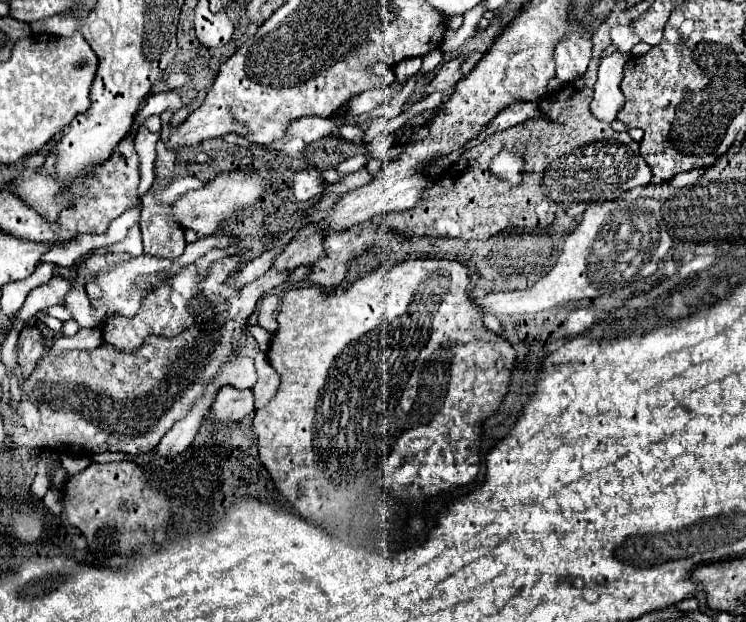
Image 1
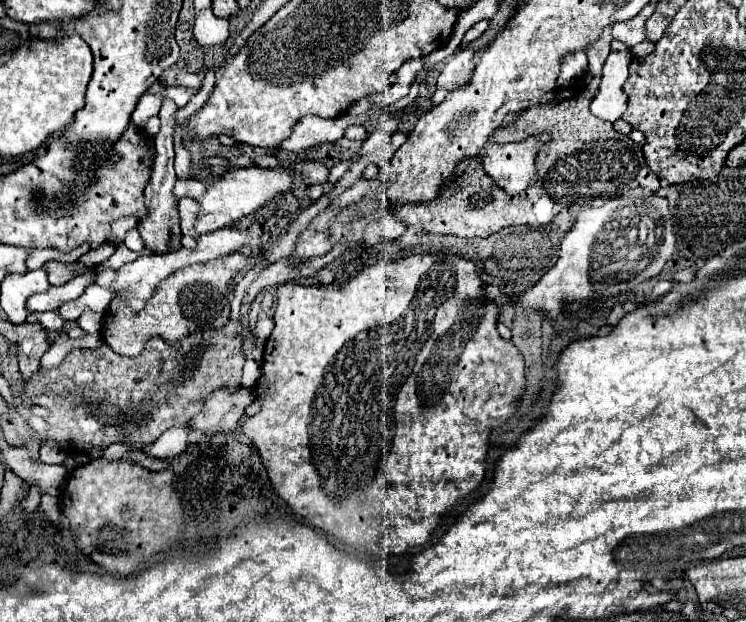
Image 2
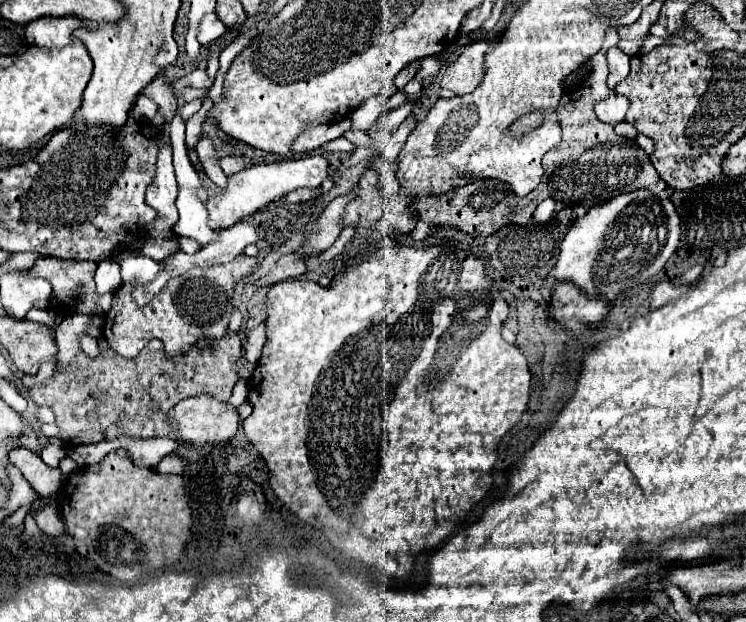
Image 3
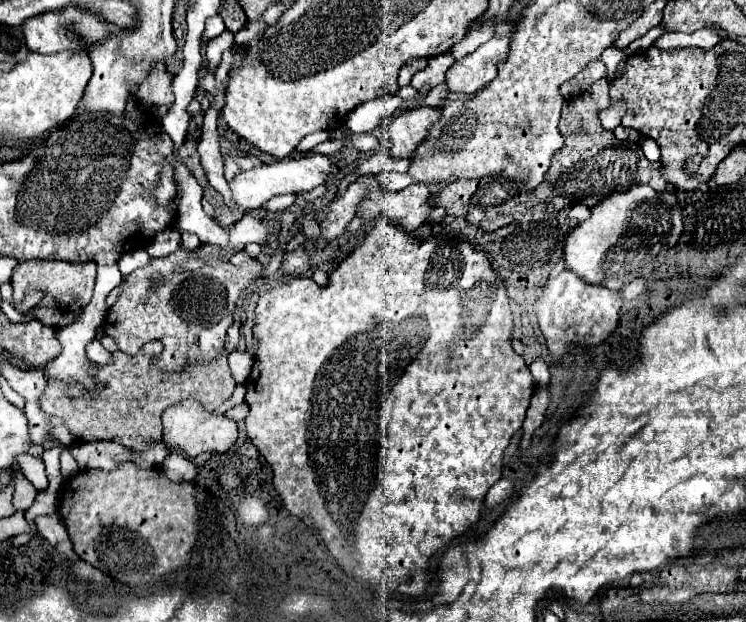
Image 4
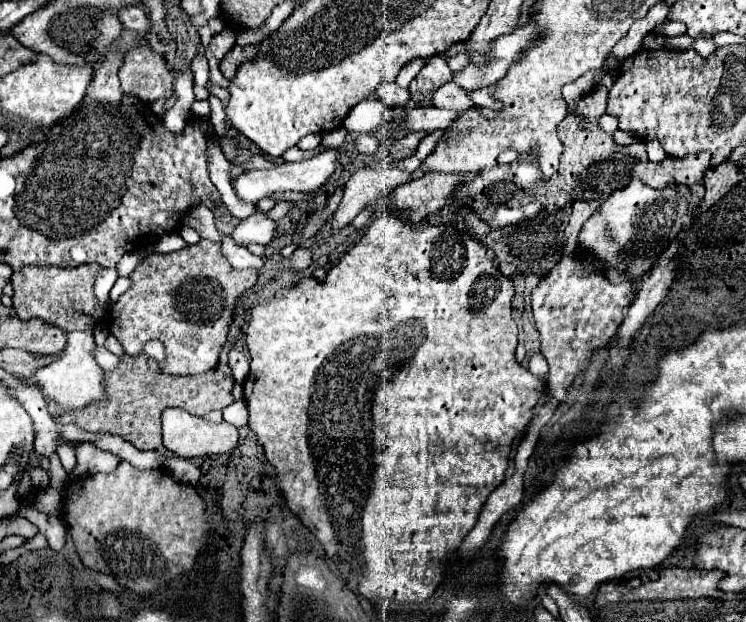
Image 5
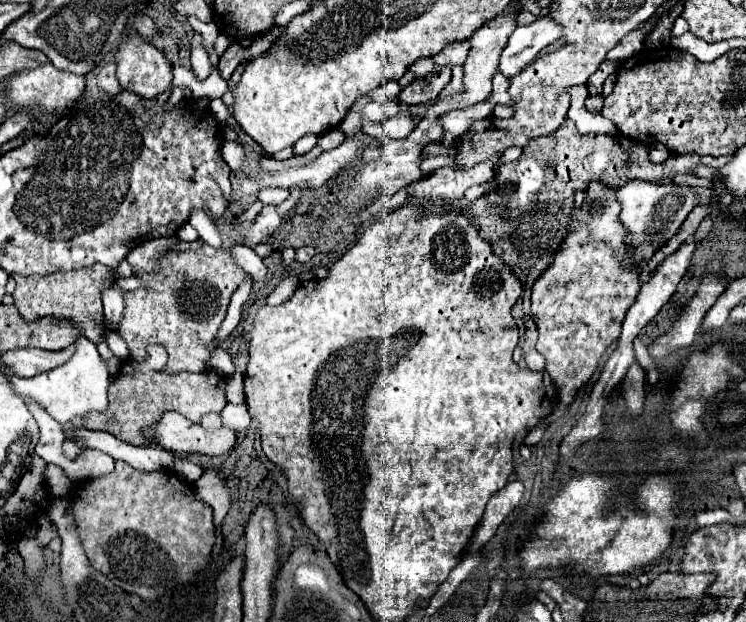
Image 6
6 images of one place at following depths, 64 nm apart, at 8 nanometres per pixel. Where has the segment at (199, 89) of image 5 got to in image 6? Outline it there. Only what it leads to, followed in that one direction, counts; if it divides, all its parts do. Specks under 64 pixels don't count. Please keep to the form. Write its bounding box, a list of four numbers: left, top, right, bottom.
[192,34,212,80]

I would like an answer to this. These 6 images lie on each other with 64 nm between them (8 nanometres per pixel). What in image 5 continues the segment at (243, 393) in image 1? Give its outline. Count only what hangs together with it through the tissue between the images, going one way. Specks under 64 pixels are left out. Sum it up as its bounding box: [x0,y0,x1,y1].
[162,408,238,458]

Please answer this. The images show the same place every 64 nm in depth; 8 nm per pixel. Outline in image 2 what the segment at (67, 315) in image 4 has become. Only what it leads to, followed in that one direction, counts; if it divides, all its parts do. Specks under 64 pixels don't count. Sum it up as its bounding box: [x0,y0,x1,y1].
[44,262,88,286]

